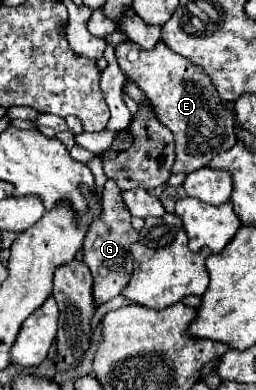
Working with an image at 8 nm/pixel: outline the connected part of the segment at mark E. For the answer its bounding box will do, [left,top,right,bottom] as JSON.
[116,41,236,173]

